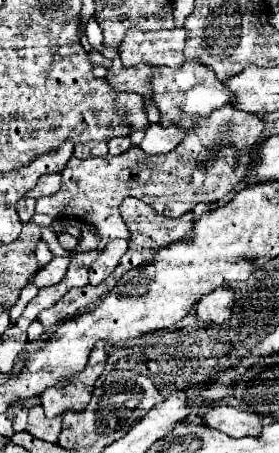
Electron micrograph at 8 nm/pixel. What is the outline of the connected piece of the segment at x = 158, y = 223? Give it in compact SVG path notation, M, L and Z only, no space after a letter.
M126 198L120 212L132 234L130 250L126 254L128 266L144 264L162 244L168 244L170 240L178 240L182 236L190 236L190 228L194 224L192 214L168 220L166 216L158 216L152 208L136 198Z

